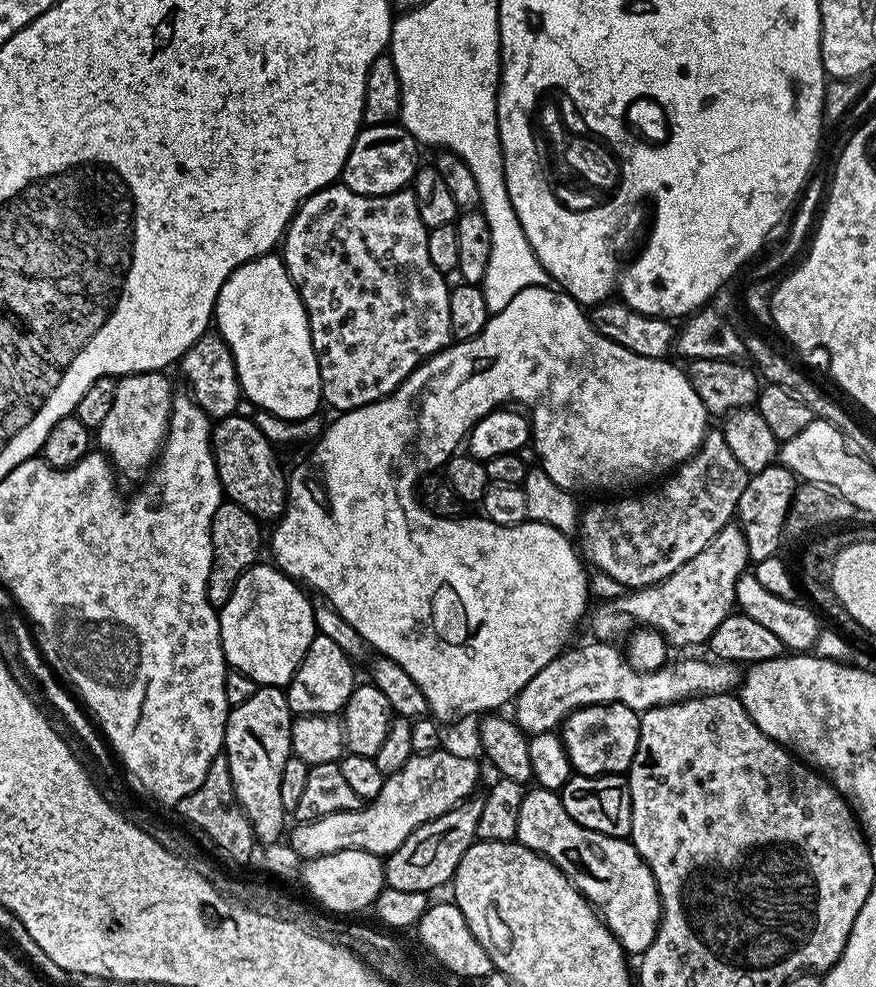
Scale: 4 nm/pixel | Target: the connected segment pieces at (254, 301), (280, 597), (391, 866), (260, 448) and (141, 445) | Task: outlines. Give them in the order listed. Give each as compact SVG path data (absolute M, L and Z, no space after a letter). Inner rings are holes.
M279 255L255 256L250 262L238 266L226 278L216 299L214 328L230 346L236 362L236 373L240 379L240 390L248 400L262 412L268 412L283 420L308 420L322 408L320 394L320 371L318 358L312 345L312 331L302 298L286 270Z
M257 562L248 568L238 578L234 594L218 609L220 641L229 669L246 674L257 686L284 688L318 633L309 593L292 577L268 564Z
M469 798L464 803L459 804L457 808L451 808L446 814L418 826L414 834L410 834L384 860L384 882L385 885L394 890L418 890L419 892L435 893L435 888L440 888L449 883L458 870L458 862L462 862L462 854L470 850L470 846L476 843L476 827L478 826L478 817L482 815L482 799Z
M251 415L221 416L212 430L212 451L216 454L216 469L223 495L229 501L246 510L261 522L275 522L284 514L288 481L286 472L280 469L277 449L258 430Z
M163 371L135 372L121 376L116 381L114 406L98 429L98 448L112 461L113 469L123 479L125 476L128 480L136 480L135 482L143 481L164 446L174 395L172 384L164 375Z

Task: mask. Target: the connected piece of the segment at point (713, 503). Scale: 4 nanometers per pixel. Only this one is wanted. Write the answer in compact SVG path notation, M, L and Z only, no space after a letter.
M724 436L720 440L704 440L699 450L679 465L661 488L653 492L644 492L641 496L624 494L621 500L592 504L585 512L583 509L578 516L578 544L587 563L591 567L593 564L596 570L614 578L614 582L628 590L649 588L651 584L670 578L678 566L686 566L686 562L701 552L716 537L718 530L725 528L735 517L742 490L748 484L749 473L744 471L738 458L734 458L730 446L722 446L722 442L726 442Z

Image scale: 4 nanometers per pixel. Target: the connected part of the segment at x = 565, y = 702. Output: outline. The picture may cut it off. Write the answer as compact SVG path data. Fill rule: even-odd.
M591 643L580 644L577 648L575 646L565 648L560 655L554 658L554 662L550 662L550 666L542 666L542 670L538 670L538 674L534 674L534 678L530 678L530 682L526 682L526 686L516 696L514 719L518 727L529 737L553 731L565 716L586 706L621 704L630 706L630 710L634 710L638 714L643 714L663 704L676 704L680 700L688 700L691 696L713 696L715 692L731 693L742 680L742 672L737 665L731 662L713 662L711 659L708 659L709 661L680 660L677 664L666 662L652 672L640 672L633 664L629 664L627 655L621 649L619 652L615 648L615 643Z

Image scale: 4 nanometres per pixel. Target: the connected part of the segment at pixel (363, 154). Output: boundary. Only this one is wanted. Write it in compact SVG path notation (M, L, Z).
M399 122L361 127L344 163L343 187L363 196L389 196L407 189L416 176L416 169L421 167L420 152L421 145Z

